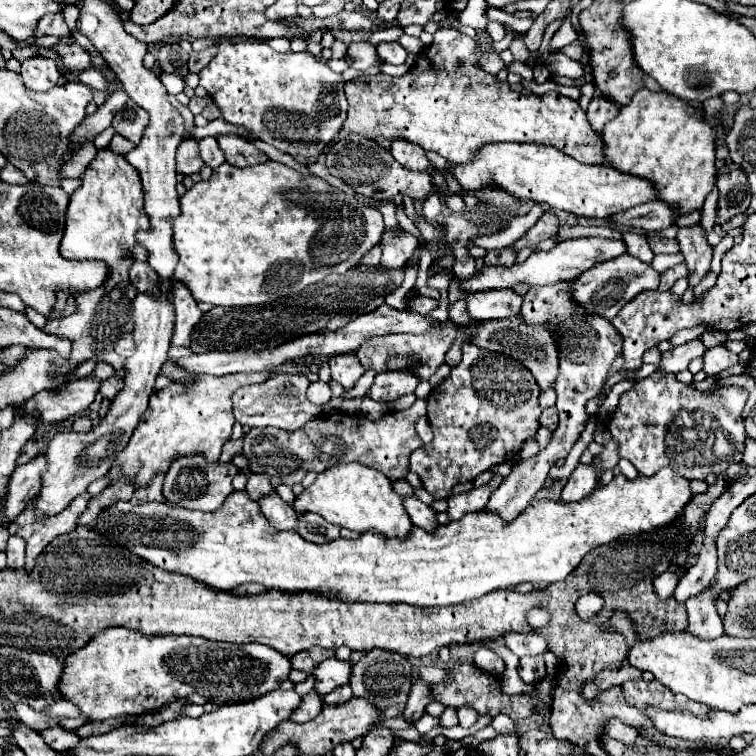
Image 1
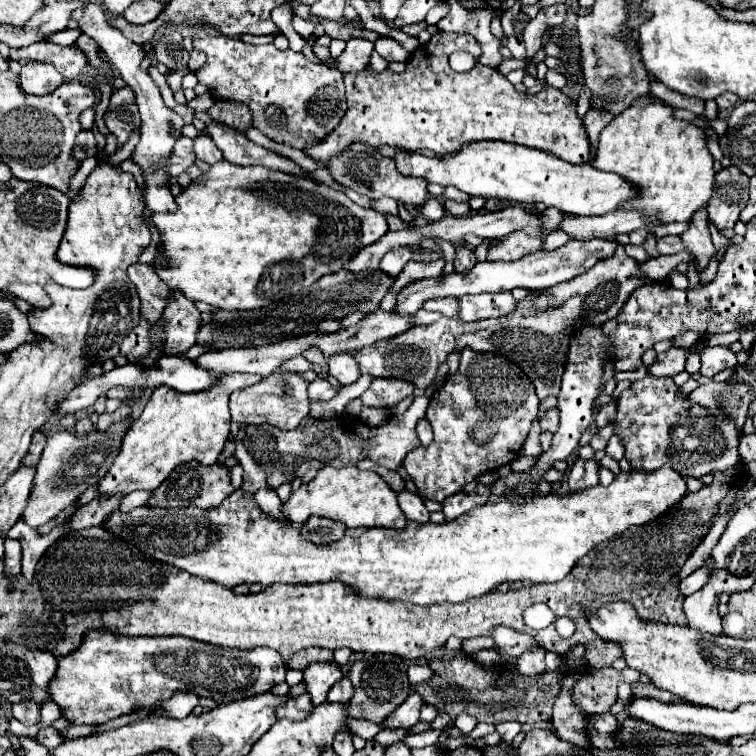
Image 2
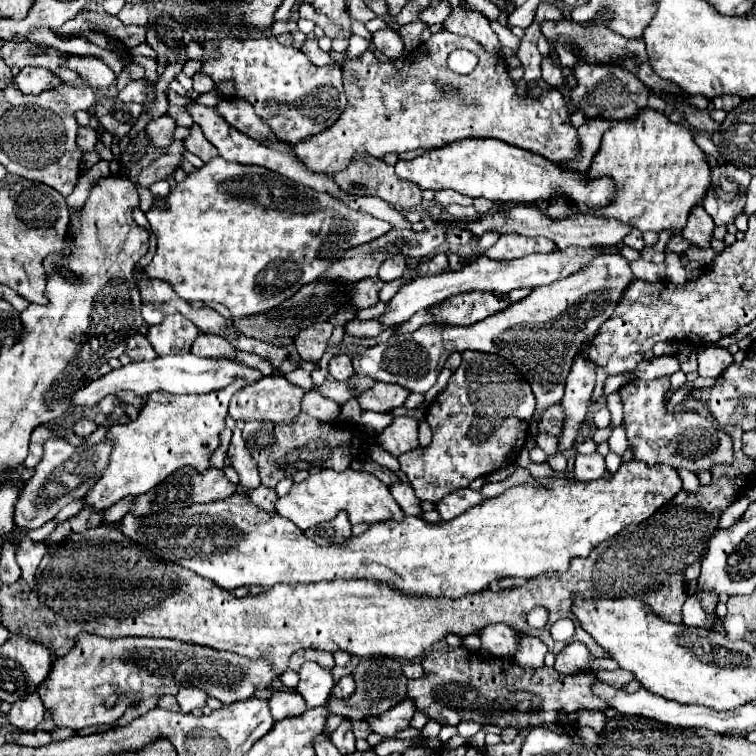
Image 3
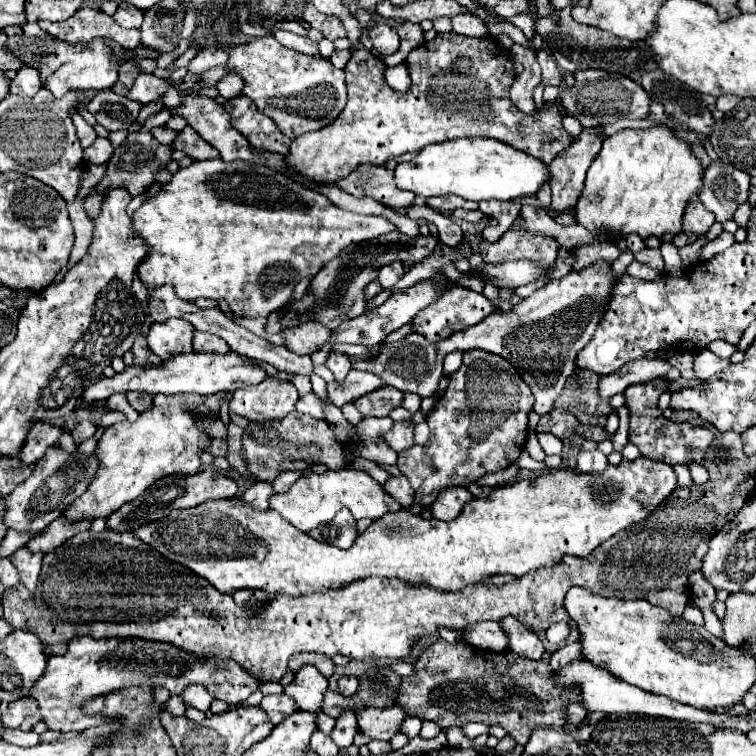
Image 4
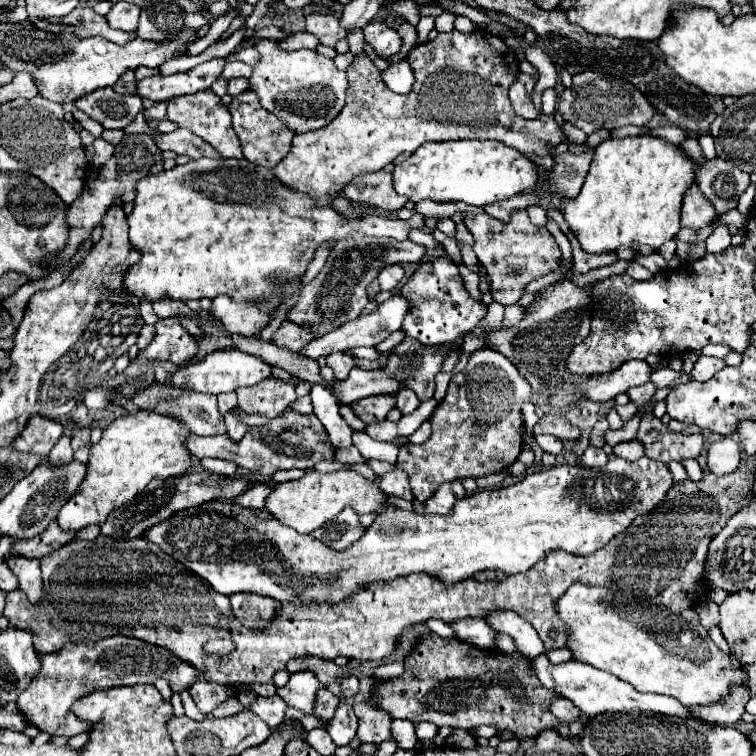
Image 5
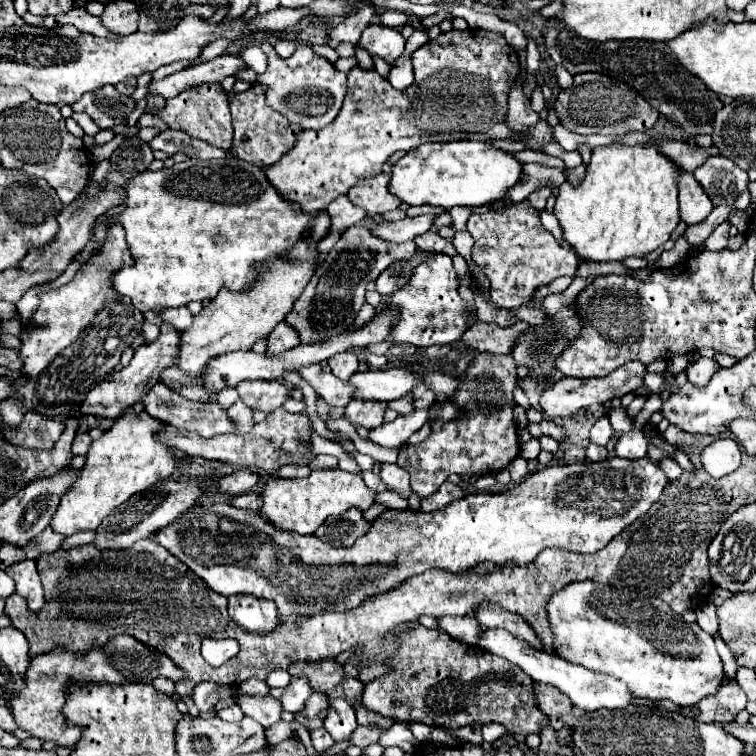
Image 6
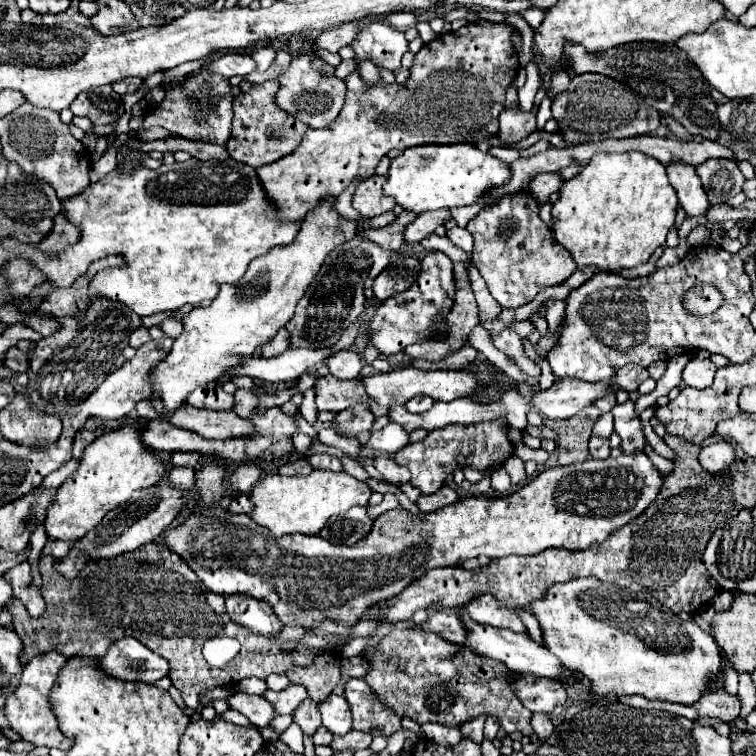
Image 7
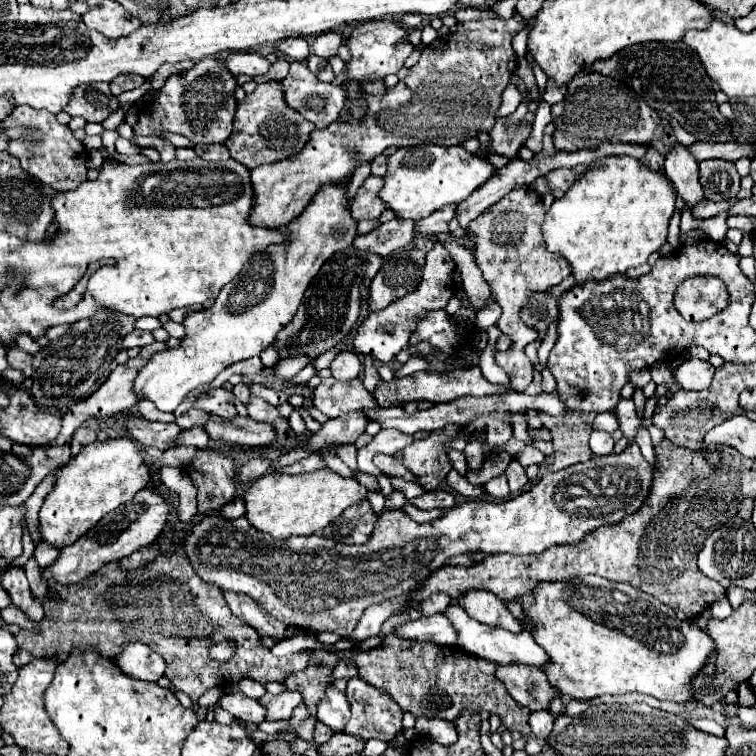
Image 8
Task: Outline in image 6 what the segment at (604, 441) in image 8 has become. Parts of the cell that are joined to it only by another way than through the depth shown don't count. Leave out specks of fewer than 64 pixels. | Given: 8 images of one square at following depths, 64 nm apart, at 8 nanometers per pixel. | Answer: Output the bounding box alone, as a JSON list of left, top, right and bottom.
[586,442,608,462]

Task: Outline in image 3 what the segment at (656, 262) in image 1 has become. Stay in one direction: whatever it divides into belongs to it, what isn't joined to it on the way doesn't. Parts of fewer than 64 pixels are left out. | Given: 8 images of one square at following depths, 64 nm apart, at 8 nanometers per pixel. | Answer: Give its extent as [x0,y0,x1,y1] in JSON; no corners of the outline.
[630,246,716,282]

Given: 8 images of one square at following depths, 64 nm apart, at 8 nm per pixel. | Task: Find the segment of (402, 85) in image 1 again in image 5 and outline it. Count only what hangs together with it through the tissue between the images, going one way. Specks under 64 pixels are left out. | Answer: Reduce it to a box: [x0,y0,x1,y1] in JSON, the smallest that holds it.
[272,30,564,204]

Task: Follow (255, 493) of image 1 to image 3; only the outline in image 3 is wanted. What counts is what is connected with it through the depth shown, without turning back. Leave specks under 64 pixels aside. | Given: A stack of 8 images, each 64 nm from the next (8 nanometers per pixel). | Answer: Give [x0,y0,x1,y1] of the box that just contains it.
[228,428,260,490]

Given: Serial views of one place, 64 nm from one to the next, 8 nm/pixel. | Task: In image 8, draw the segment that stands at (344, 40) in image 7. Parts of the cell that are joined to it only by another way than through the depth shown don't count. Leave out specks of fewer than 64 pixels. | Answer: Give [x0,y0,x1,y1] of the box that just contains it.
[312,32,344,60]

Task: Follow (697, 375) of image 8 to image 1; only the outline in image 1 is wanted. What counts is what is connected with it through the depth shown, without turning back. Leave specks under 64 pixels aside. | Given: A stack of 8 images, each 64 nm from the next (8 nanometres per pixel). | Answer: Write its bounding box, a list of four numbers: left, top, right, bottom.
[702,346,738,376]

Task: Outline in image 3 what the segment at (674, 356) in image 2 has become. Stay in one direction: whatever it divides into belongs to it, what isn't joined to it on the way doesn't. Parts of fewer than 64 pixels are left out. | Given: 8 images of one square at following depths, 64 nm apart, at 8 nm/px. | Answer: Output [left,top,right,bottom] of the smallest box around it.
[634,356,680,380]

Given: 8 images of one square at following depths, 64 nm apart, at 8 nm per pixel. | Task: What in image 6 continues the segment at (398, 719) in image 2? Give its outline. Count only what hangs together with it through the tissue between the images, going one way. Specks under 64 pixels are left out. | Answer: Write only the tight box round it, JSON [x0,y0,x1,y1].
[348,726,382,748]

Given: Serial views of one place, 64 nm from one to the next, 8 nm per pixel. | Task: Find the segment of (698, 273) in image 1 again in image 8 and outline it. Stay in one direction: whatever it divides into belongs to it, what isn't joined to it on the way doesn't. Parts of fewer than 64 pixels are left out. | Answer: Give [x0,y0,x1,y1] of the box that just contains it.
[664,142,704,208]

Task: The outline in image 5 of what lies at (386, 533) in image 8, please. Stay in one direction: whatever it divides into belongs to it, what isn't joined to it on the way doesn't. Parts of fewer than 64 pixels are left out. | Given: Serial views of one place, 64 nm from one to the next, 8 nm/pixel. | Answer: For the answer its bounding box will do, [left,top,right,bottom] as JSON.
[144,456,674,604]

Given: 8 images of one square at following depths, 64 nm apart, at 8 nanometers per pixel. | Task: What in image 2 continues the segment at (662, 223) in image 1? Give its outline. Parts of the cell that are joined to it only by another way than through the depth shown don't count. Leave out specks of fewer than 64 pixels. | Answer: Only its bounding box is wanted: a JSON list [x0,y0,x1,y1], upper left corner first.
[558,212,652,240]

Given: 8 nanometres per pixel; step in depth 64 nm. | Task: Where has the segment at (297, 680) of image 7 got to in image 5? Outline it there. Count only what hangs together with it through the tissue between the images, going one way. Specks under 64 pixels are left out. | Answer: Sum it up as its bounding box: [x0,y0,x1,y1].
[286,656,342,686]

